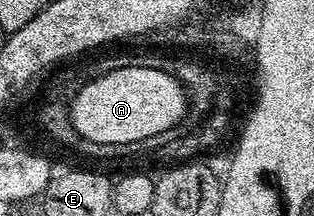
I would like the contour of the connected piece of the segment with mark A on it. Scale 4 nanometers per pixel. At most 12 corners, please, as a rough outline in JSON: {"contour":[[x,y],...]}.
{"contour":[[131,64],[70,102],[83,141],[128,144],[184,122],[174,75]]}

